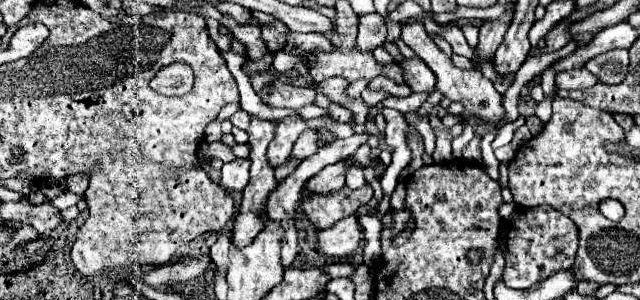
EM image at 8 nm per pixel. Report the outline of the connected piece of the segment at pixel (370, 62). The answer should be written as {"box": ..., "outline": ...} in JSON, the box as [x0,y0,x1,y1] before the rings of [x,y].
{"box":[309,49,405,83],"outline":[[[337,49],[333,53],[317,53],[317,63],[309,69],[313,81],[321,83],[331,77],[343,77],[347,81],[365,79],[371,81],[373,77],[387,77],[395,83],[405,83],[403,69],[397,63],[377,63],[371,53],[357,53],[353,49]]]}

